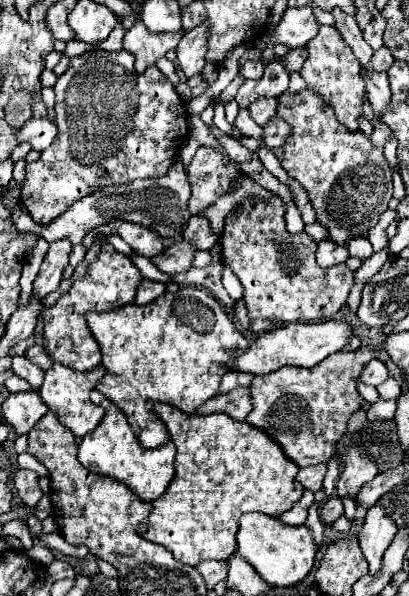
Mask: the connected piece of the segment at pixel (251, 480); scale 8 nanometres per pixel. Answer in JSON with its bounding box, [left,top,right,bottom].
[139,402,305,566]

